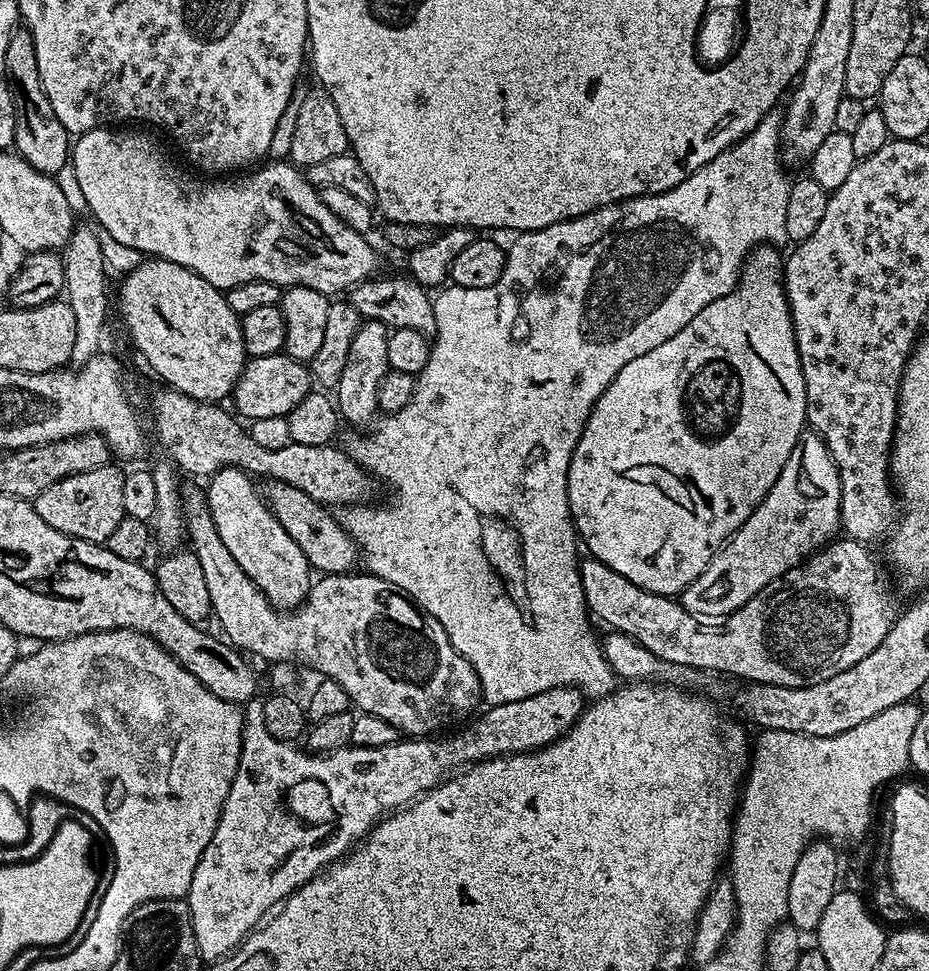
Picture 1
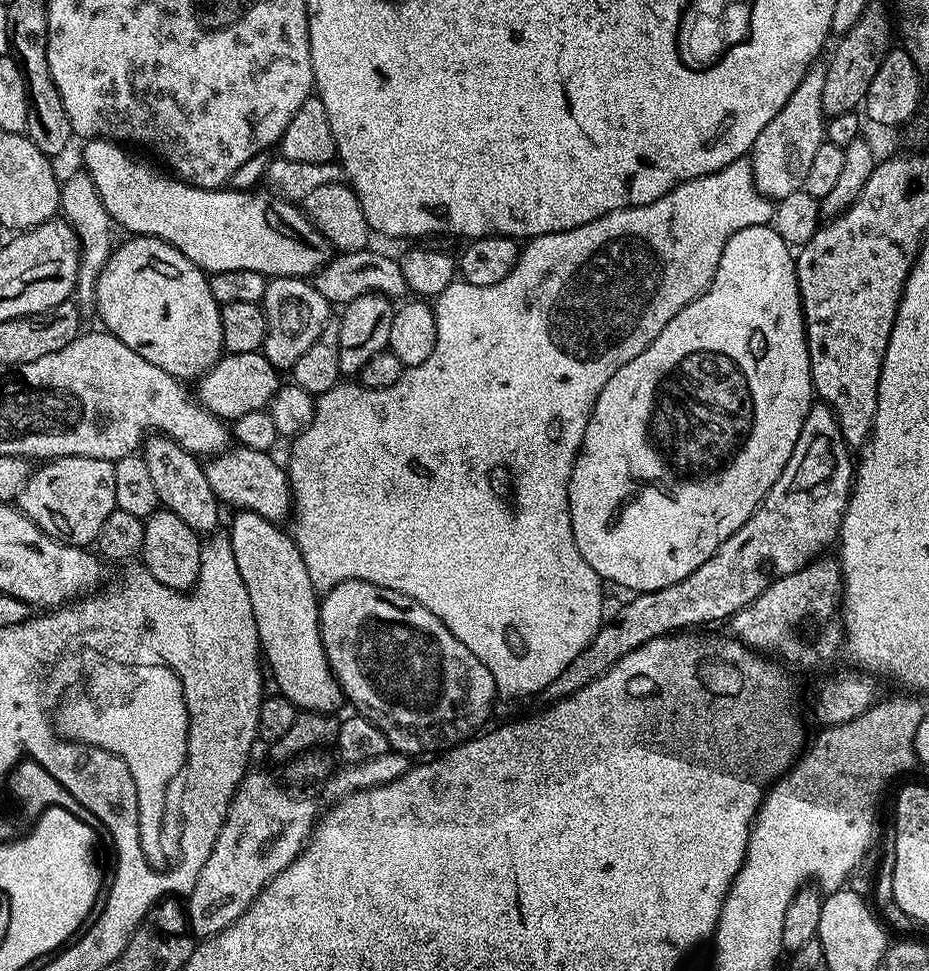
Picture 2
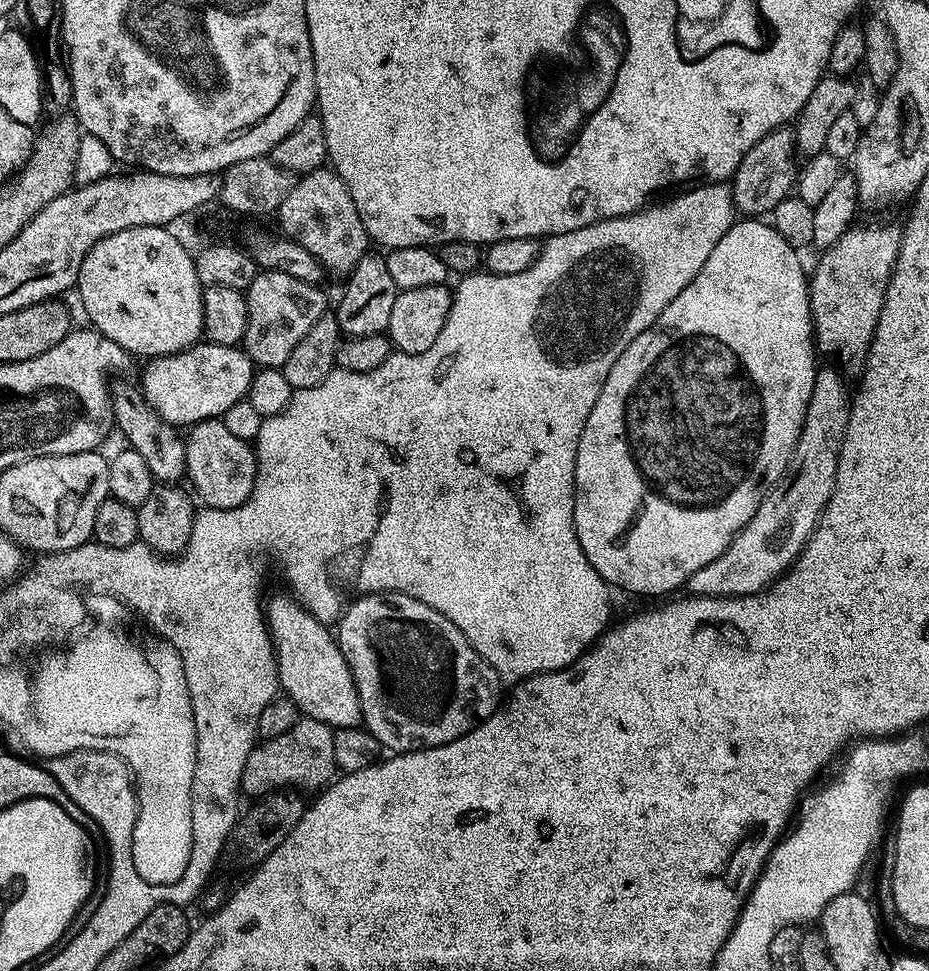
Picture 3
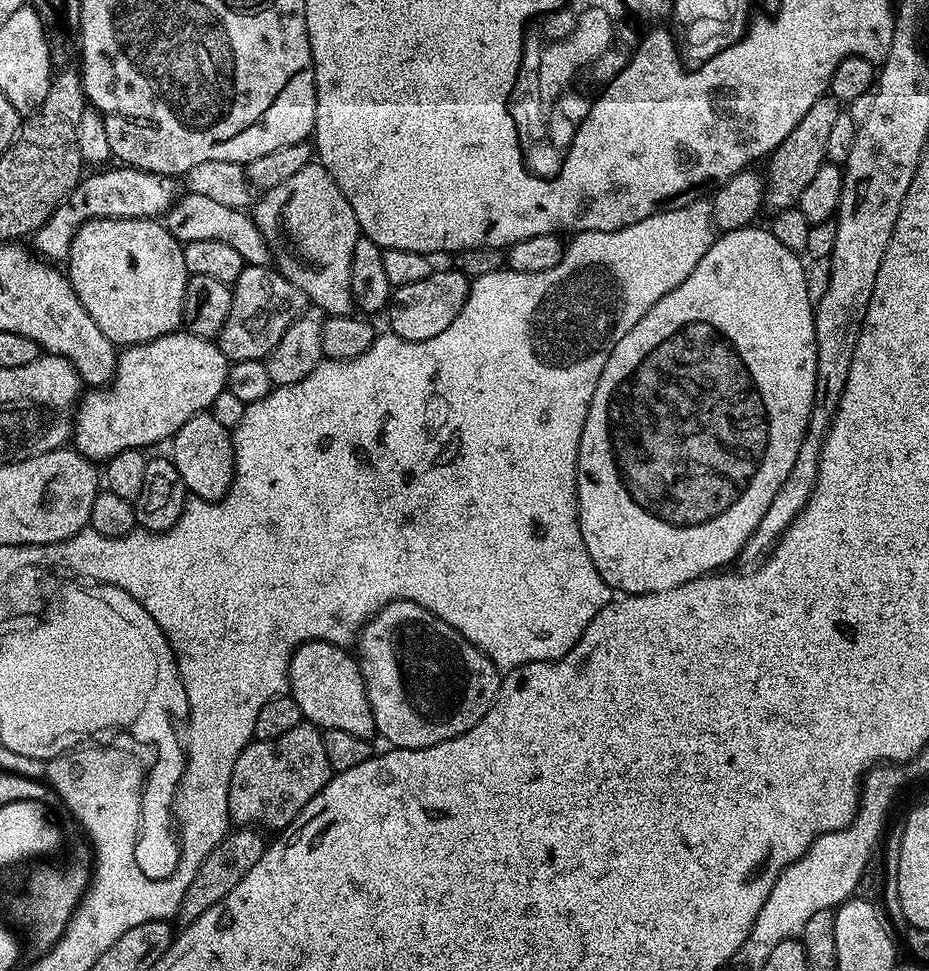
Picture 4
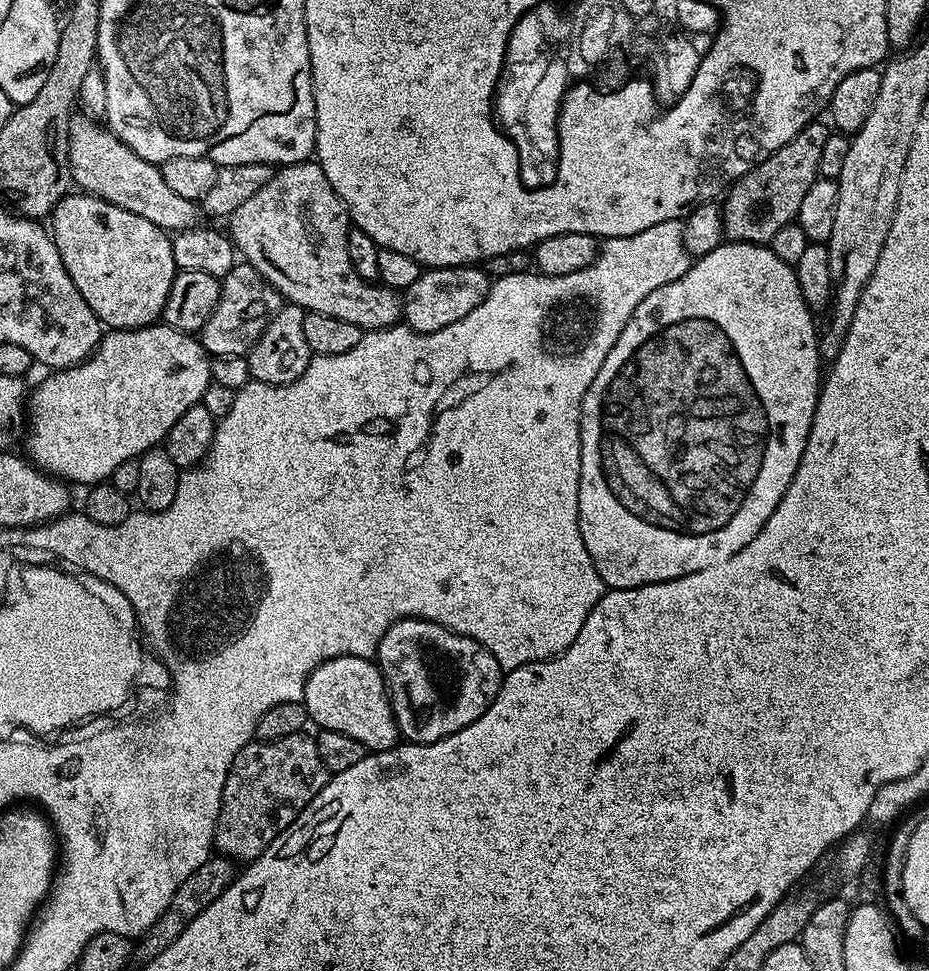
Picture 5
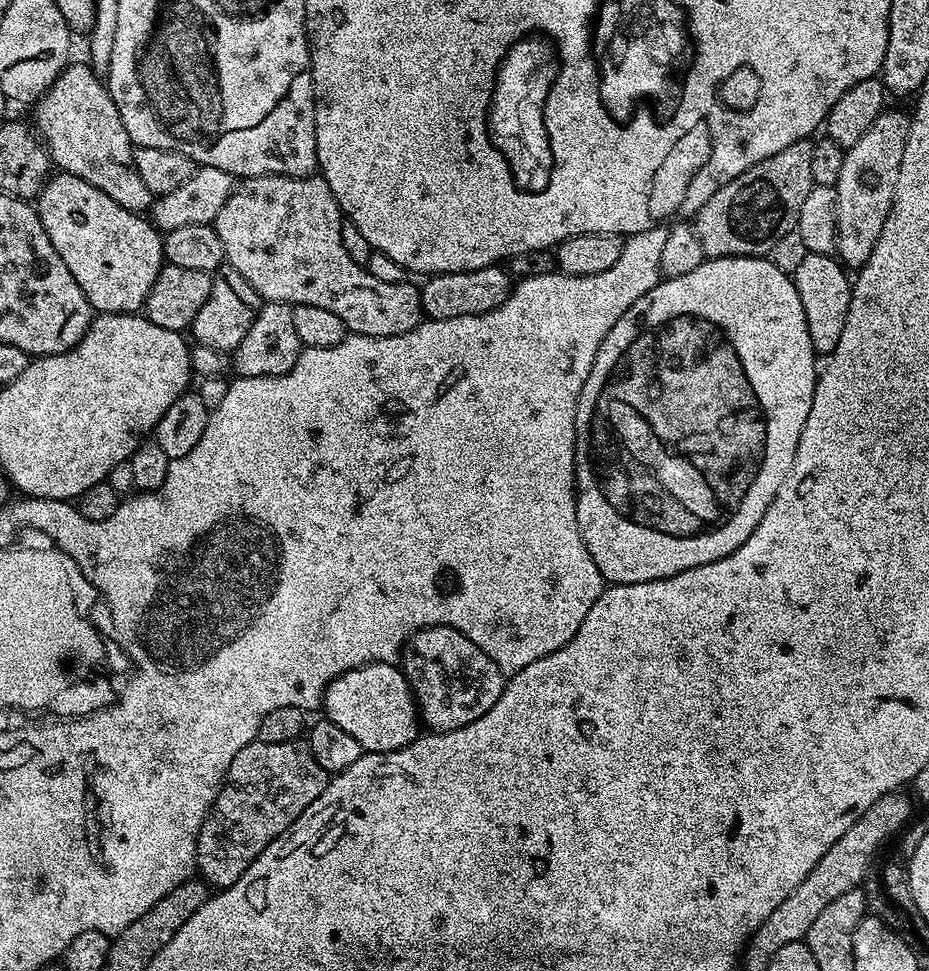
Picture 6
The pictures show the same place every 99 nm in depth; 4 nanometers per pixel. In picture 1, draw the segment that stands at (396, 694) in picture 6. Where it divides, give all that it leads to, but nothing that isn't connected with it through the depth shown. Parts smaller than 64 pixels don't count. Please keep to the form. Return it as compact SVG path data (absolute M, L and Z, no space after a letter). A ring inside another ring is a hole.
M223 468L215 472L206 484L206 495L210 514L214 518L214 526L218 528L218 538L222 538L222 546L230 550L230 558L242 566L242 570L258 586L265 598L281 610L295 610L303 604L308 597L308 592L314 583L314 570L308 564L306 554L298 547L298 542L282 530L282 522L274 518L274 514L268 509L268 505L261 493L252 486L253 477L242 468Z

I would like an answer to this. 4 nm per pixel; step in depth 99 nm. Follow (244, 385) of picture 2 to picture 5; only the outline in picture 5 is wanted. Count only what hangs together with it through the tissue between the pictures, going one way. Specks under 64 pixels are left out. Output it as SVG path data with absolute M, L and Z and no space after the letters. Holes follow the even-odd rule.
M157 322L145 328L105 331L96 351L87 360L72 368L49 371L47 375L30 392L32 417L28 420L27 459L50 476L59 476L73 485L91 486L111 478L122 462L135 460L148 449L157 447L174 422L178 422L190 406L203 401L212 383L212 362L195 335Z

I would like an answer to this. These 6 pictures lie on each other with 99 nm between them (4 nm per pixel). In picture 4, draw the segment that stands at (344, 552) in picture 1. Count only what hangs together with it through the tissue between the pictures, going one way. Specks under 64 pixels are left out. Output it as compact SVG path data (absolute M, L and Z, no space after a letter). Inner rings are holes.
M211 411L200 412L194 418L190 418L190 422L186 422L186 426L182 426L174 433L174 435L172 435L170 447L172 447L172 452L170 451L171 462L178 470L178 474L182 474L182 482L184 483L185 488L188 489L189 493L191 493L195 499L221 500L222 497L227 494L227 492L230 490L230 486L232 485L233 478L236 477L236 463L234 462L234 446L232 445L232 434L229 429L223 428L220 423L212 417Z

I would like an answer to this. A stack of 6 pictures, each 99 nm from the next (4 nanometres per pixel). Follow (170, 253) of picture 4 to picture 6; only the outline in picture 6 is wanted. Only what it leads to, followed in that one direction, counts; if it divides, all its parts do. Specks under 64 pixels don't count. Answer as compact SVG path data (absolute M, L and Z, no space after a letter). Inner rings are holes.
M63 170L47 181L38 198L38 211L58 258L66 262L66 270L74 274L74 282L82 286L82 294L97 313L136 314L143 309L166 263L161 233L151 219L120 208L114 198Z

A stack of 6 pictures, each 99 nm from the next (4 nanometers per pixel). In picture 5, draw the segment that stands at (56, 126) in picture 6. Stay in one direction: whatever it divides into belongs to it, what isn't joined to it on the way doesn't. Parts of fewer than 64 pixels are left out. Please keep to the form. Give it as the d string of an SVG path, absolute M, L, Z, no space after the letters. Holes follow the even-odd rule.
M83 114L73 115L68 125L67 153L71 179L75 187L77 184L80 187L77 189L87 195L102 198L122 210L130 210L138 214L138 218L154 222L154 226L169 234L197 227L201 223L202 212L197 201L174 194L174 190L166 186L166 178L162 178L159 167L138 158L138 154L134 154L134 150L130 150L130 146L126 146L126 142L119 140L103 123L88 119Z

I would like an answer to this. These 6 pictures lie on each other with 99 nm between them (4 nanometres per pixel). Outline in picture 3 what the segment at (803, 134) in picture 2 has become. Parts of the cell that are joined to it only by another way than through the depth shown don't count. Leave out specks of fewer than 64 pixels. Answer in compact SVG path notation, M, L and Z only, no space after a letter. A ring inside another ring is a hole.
M788 126L776 128L770 134L766 134L766 138L762 138L762 142L754 142L754 146L750 146L750 150L746 150L735 176L730 181L732 201L736 203L737 213L748 218L764 218L774 210L774 206L778 206L778 202L793 195L798 179L797 152L795 131Z

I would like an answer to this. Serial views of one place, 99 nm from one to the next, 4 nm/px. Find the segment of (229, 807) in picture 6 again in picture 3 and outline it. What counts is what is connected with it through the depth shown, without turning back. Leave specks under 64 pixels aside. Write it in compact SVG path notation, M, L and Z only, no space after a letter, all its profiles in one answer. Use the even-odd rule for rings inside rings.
M301 715L298 722L294 722L291 730L286 730L286 734L278 734L278 738L260 740L253 747L250 758L246 758L246 766L242 770L241 789L248 792L252 798L264 798L273 792L284 792L285 790L304 790L300 788L323 789L332 783L337 775L338 769L334 762L334 729L326 722L318 722L314 718Z

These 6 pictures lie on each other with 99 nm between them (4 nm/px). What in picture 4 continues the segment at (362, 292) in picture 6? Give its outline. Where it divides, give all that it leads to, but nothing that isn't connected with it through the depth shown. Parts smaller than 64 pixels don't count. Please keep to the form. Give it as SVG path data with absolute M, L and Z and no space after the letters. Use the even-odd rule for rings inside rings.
M318 162L308 164L294 178L282 182L279 186L267 189L264 196L255 201L254 219L258 230L268 243L272 251L272 260L275 267L302 294L306 294L309 305L320 309L321 313L328 316L346 316L353 311L354 301L352 287L350 286L350 238L361 235L358 222L354 218L354 210L350 210L350 202L338 190L334 178Z

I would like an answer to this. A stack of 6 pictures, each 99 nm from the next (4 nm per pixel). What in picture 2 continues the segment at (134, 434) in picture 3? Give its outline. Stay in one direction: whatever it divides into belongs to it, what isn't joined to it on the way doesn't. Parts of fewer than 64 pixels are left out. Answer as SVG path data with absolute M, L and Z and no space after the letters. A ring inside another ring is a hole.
M163 434L149 435L142 445L142 455L150 470L154 487L158 489L161 505L167 511L178 514L178 518L182 518L182 522L186 522L186 526L190 526L195 532L215 533L222 505L216 499L214 490L210 490L210 482L206 482L204 464L198 457Z

